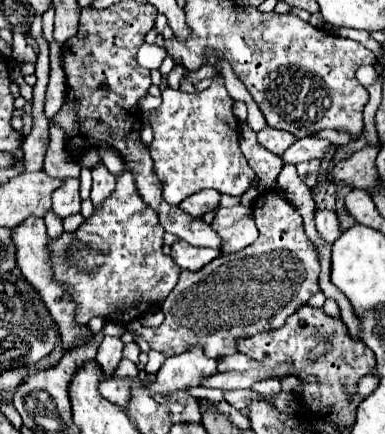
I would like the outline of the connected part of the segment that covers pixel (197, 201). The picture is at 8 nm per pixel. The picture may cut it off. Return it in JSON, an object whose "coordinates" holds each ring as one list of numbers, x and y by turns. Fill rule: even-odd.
{"coordinates":[[196,192,194,196,188,196,186,200,182,200,180,208,184,212,188,212,192,218,202,218,206,212,216,210,220,202,220,194,218,192]]}

